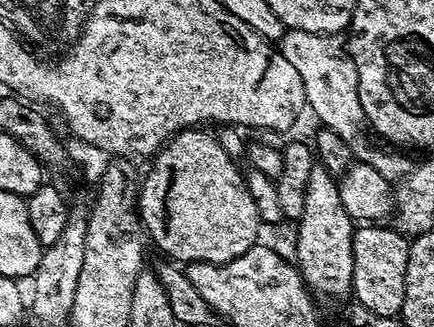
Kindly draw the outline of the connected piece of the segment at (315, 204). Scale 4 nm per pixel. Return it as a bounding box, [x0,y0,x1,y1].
[294,164,354,297]

